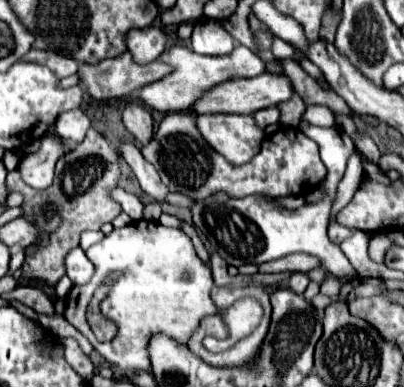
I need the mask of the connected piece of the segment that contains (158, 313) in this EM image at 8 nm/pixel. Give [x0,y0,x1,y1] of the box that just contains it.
[64,221,262,371]

